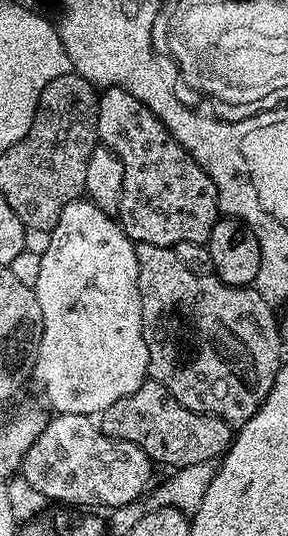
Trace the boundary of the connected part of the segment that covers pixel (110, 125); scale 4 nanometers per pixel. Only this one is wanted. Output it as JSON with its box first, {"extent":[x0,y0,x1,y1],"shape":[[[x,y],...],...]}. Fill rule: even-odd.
{"extent":[97,86,221,248],"shape":[[[109,86],[100,94],[97,139],[122,160],[122,200],[118,211],[120,227],[133,243],[173,248],[180,241],[207,243],[216,219],[221,217],[214,180],[170,136],[168,129],[130,92]]]}

